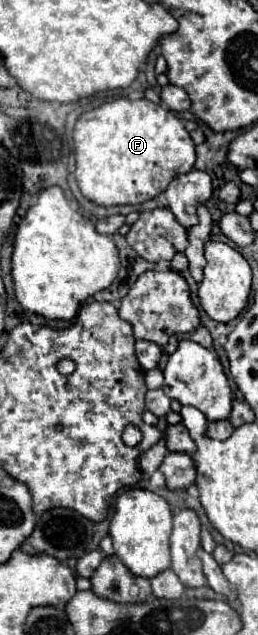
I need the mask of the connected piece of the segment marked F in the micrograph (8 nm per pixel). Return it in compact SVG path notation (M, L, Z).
M112 99L82 113L74 125L74 149L76 149L76 181L86 199L96 205L112 207L112 205L138 205L148 199L160 195L168 183L180 175L188 173L194 167L196 153L194 143L184 129L182 121L164 105L152 103L146 99L130 101L130 99Z

